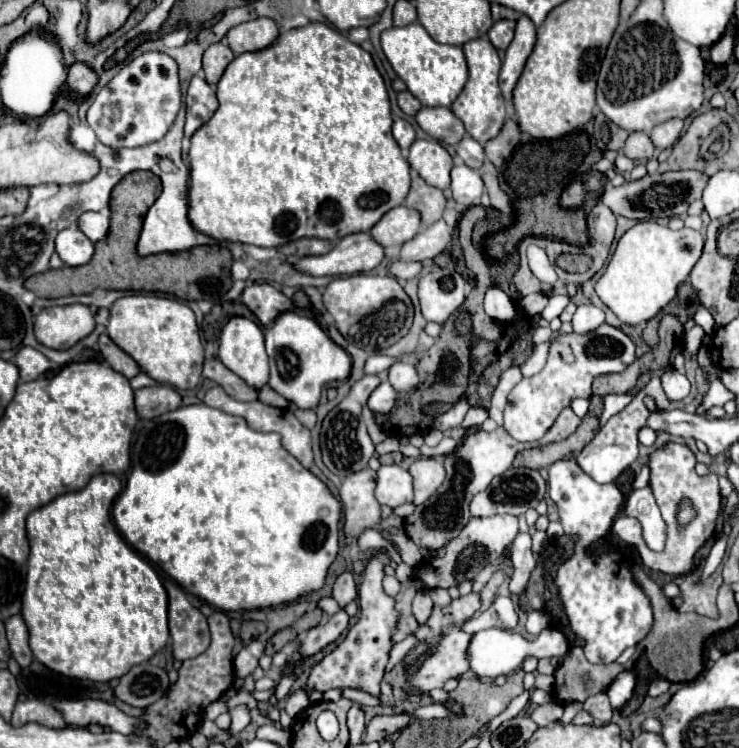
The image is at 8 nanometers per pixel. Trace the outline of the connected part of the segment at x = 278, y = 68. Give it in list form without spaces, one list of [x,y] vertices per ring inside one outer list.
[[[311,22],[303,28],[293,28],[277,36],[277,40],[257,52],[245,52],[237,56],[221,76],[221,82],[217,84],[217,100],[219,108],[213,114],[213,118],[203,124],[193,136],[191,136],[191,148],[189,148],[189,162],[191,162],[191,176],[189,176],[189,220],[191,224],[215,240],[227,240],[227,242],[241,242],[241,244],[255,244],[263,248],[279,248],[287,242],[299,240],[299,238],[323,238],[337,242],[343,236],[355,234],[355,232],[369,232],[385,212],[389,212],[395,206],[401,206],[405,202],[405,196],[409,192],[409,162],[403,158],[397,142],[391,134],[391,104],[387,96],[385,82],[381,74],[377,72],[373,58],[369,52],[365,52],[361,46],[353,44],[345,36],[341,36],[337,30],[323,22]]]

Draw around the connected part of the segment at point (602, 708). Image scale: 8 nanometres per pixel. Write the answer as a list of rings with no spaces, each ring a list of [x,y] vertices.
[[[599,692],[599,694],[595,694],[595,696],[589,696],[583,706],[585,706],[585,710],[587,710],[593,718],[597,718],[597,720],[601,720],[601,722],[605,722],[605,724],[611,720],[613,710],[611,710],[611,706],[609,706],[609,696],[607,696],[607,692]]]

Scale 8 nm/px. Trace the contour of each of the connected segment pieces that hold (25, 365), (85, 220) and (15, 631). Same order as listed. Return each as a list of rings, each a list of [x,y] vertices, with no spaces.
[[[23,346],[17,352],[15,364],[19,368],[19,376],[21,376],[23,382],[35,380],[35,378],[39,378],[41,374],[45,374],[49,370],[49,360],[39,350],[29,348],[29,346]]]
[[[83,212],[79,216],[79,230],[91,240],[99,242],[109,232],[109,218],[101,212]]]
[[[15,614],[13,618],[7,618],[5,630],[7,630],[11,656],[19,662],[21,668],[27,668],[33,660],[33,654],[31,654],[31,648],[29,648],[29,632],[27,632],[23,618],[19,614]]]

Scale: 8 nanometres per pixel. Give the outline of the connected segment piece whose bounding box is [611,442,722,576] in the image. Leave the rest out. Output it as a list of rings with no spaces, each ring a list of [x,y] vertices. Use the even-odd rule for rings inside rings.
[[[667,442],[663,448],[655,450],[649,456],[649,486],[653,490],[655,502],[663,514],[663,520],[667,524],[667,544],[663,552],[653,552],[645,546],[643,538],[641,538],[641,526],[637,526],[635,518],[627,518],[627,516],[617,516],[613,526],[611,526],[611,534],[621,540],[623,544],[631,544],[637,548],[643,564],[651,570],[657,572],[665,572],[665,574],[687,574],[689,570],[693,570],[693,556],[695,552],[703,546],[703,542],[707,538],[713,536],[715,532],[717,518],[722,512],[722,496],[720,493],[717,478],[701,478],[695,472],[695,454],[689,450],[689,446],[685,444],[677,444],[677,442]],[[683,498],[689,498],[695,510],[695,518],[687,524],[687,526],[679,526],[677,524],[677,514],[679,514],[679,504]]]

